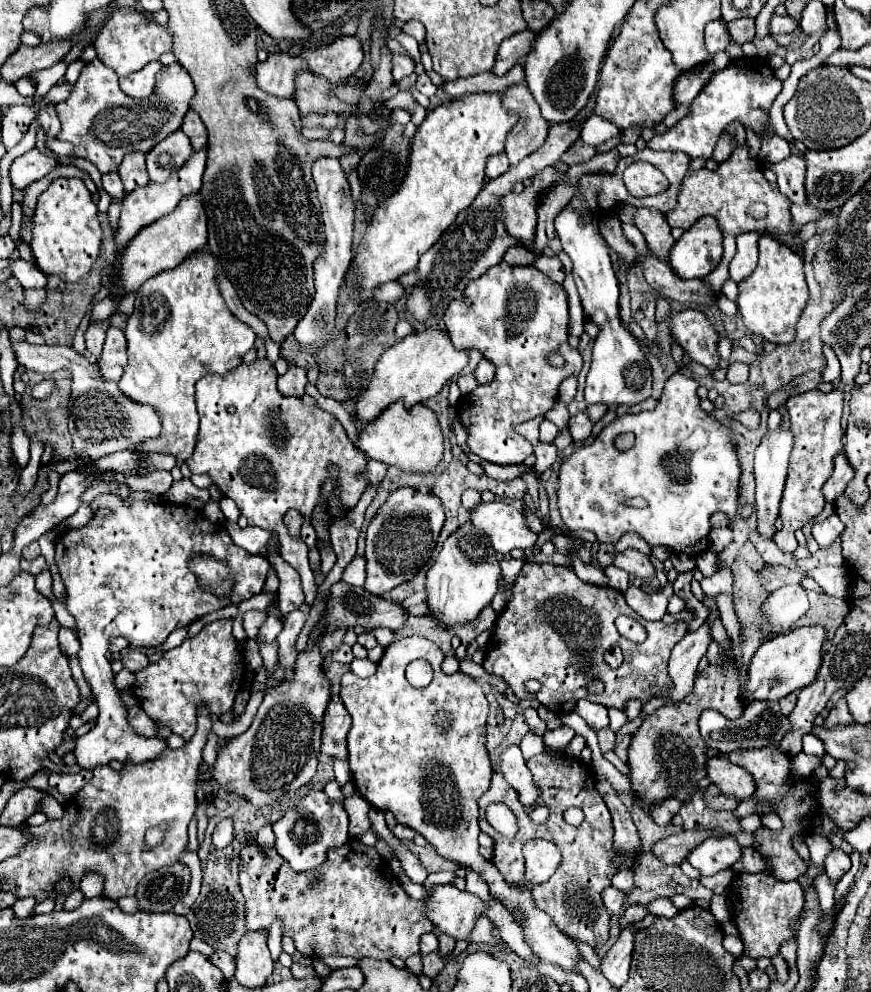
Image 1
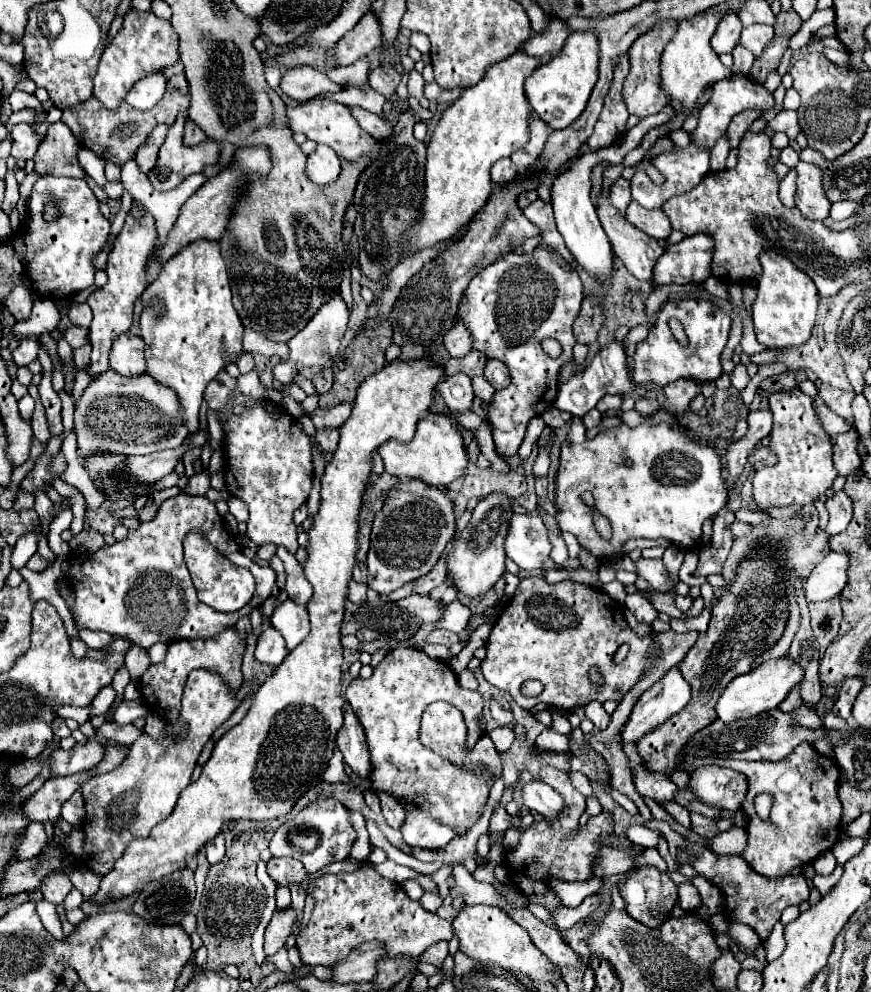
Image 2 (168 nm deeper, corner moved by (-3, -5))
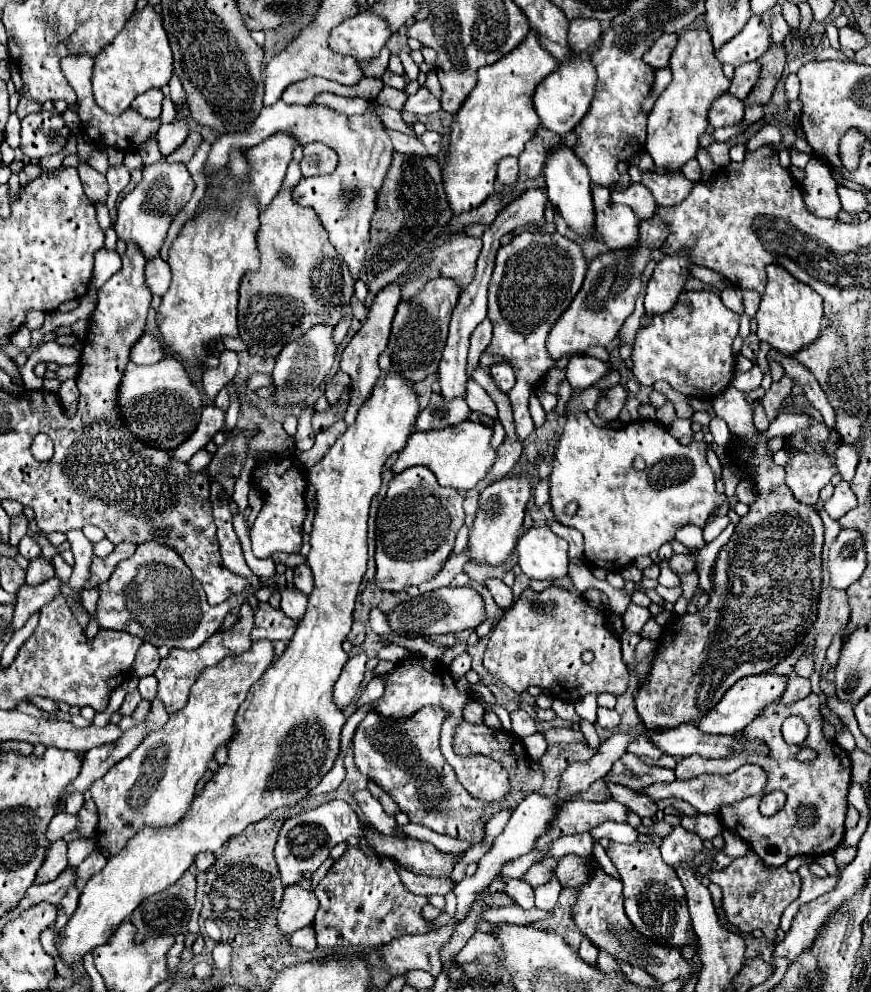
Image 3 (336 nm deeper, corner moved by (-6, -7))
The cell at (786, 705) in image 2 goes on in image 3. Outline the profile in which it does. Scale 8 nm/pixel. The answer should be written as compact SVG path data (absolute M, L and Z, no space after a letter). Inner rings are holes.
M792 674L792 676L788 676L788 686L786 686L786 692L784 692L780 702L782 704L794 704L794 702L806 698L808 694L810 694L810 680Z

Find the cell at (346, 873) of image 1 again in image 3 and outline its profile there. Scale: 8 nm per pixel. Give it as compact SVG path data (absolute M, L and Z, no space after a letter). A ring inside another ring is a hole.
M352 838L348 844L350 848L346 850L346 854L334 864L334 872L328 872L322 882L318 884L314 890L320 906L313 920L313 928L318 940L318 948L338 948L338 946L364 946L364 948L376 948L380 944L388 944L392 938L396 936L404 936L404 934L426 934L430 930L436 930L434 924L430 920L426 920L422 916L422 908L426 906L428 898L426 896L416 896L412 892L408 892L396 870L394 870L394 862L388 856L376 856L376 858L368 858L364 856L364 852L356 846L356 838Z

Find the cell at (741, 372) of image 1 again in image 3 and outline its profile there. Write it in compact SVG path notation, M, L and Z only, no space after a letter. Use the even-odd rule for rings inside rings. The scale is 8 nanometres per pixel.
M754 364L748 372L738 372L732 380L732 384L742 392L750 392L750 390L758 388L760 382L762 382L762 370L758 364Z

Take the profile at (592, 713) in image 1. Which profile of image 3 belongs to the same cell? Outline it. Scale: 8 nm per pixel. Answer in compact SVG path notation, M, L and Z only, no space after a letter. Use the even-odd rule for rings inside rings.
M598 708L598 724L606 730L614 730L620 724L620 716L616 710L608 710L608 708Z

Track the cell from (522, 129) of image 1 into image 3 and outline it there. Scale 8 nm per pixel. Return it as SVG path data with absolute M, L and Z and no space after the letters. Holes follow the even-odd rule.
M534 136L526 144L526 150L518 156L518 160L520 160L520 180L538 176L544 168L544 160L546 160L546 148L544 148L542 138Z

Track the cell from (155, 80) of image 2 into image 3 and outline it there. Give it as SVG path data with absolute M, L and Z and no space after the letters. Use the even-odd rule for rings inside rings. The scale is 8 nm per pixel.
M152 88L152 90L136 96L136 100L132 102L130 108L140 112L146 118L158 118L160 112L162 112L162 98L164 98L162 90L160 88Z

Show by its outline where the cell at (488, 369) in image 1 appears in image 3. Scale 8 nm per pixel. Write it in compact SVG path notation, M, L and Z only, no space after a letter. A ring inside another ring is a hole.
M502 362L502 364L494 364L490 366L490 376L494 378L496 386L502 390L502 392L510 392L512 386L514 386L514 370L510 364Z

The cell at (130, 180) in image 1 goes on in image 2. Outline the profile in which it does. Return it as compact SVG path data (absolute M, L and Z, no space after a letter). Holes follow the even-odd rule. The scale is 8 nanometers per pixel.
M157 124L155 130L153 130L153 132L149 134L149 138L145 140L145 144L137 150L137 156L135 156L135 158L137 158L137 162L139 162L139 166L141 166L143 172L149 172L149 170L155 166L155 162L157 162L157 152L159 152L161 144L165 142L167 130L169 130L167 124Z

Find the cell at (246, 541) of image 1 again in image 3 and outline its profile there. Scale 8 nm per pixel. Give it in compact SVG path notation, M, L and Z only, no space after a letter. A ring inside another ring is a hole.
M300 564L294 568L294 586L310 586L312 584L312 576L310 576L310 568L306 564Z

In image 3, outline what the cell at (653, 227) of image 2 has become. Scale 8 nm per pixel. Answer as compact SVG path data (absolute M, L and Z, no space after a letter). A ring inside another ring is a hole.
M630 184L624 190L614 190L612 200L618 204L630 206L640 220L652 218L656 214L656 202L652 200L652 194L642 184Z

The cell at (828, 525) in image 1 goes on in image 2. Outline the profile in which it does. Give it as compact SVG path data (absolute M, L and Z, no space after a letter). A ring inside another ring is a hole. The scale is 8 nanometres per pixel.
M839 490L825 500L825 508L829 512L827 532L833 536L833 534L839 534L841 530L845 530L847 524L851 522L851 514L853 514L851 498L843 490Z

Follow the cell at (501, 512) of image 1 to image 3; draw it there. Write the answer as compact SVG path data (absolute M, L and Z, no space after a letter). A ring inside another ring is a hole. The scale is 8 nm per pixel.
M532 526L516 546L518 566L528 578L558 580L568 576L568 544L548 526Z

